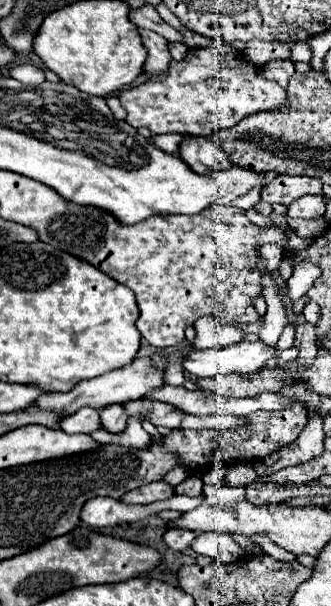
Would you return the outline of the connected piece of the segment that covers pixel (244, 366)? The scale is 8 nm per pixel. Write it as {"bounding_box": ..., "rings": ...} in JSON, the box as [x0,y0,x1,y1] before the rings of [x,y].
{"bounding_box":[183,341,275,377],"rings":[[[263,341],[255,343],[235,343],[221,349],[193,349],[187,359],[183,359],[183,369],[195,377],[217,377],[225,373],[255,373],[261,369],[267,359],[275,353],[275,347],[263,345]]]}

